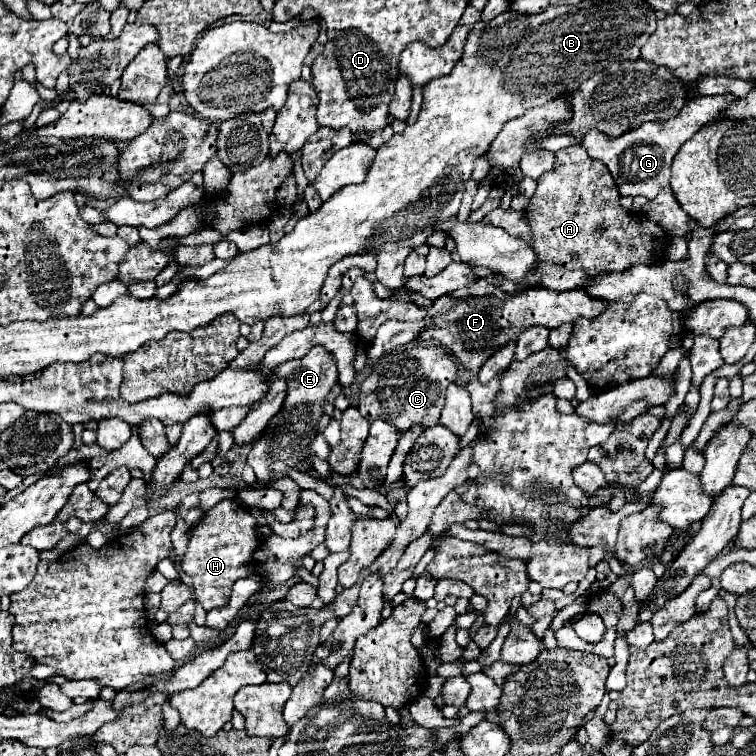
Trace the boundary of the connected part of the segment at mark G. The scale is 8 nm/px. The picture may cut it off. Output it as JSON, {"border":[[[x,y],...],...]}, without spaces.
{"border":[[[722,94],[722,96],[696,96],[686,102],[686,106],[678,112],[676,118],[670,118],[668,122],[646,122],[636,130],[630,130],[618,138],[606,138],[602,132],[590,130],[584,140],[582,148],[590,154],[590,158],[602,160],[620,192],[620,196],[646,196],[654,198],[662,188],[668,186],[670,182],[670,164],[676,156],[676,152],[682,148],[682,144],[700,130],[700,126],[716,122],[718,114],[726,108],[728,102],[736,100],[732,94]]]}

